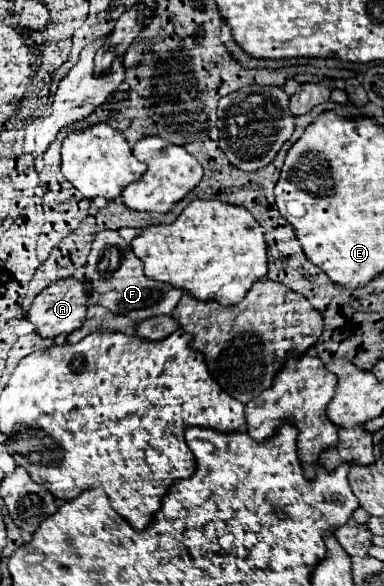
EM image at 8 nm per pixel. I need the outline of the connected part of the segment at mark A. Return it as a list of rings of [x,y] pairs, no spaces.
[[[77,277],[57,279],[53,285],[45,287],[33,299],[27,319],[35,325],[35,331],[41,337],[57,337],[59,333],[71,333],[71,331],[79,329],[83,325],[83,321],[85,321],[89,289],[91,289],[91,283],[87,279],[77,279]]]

